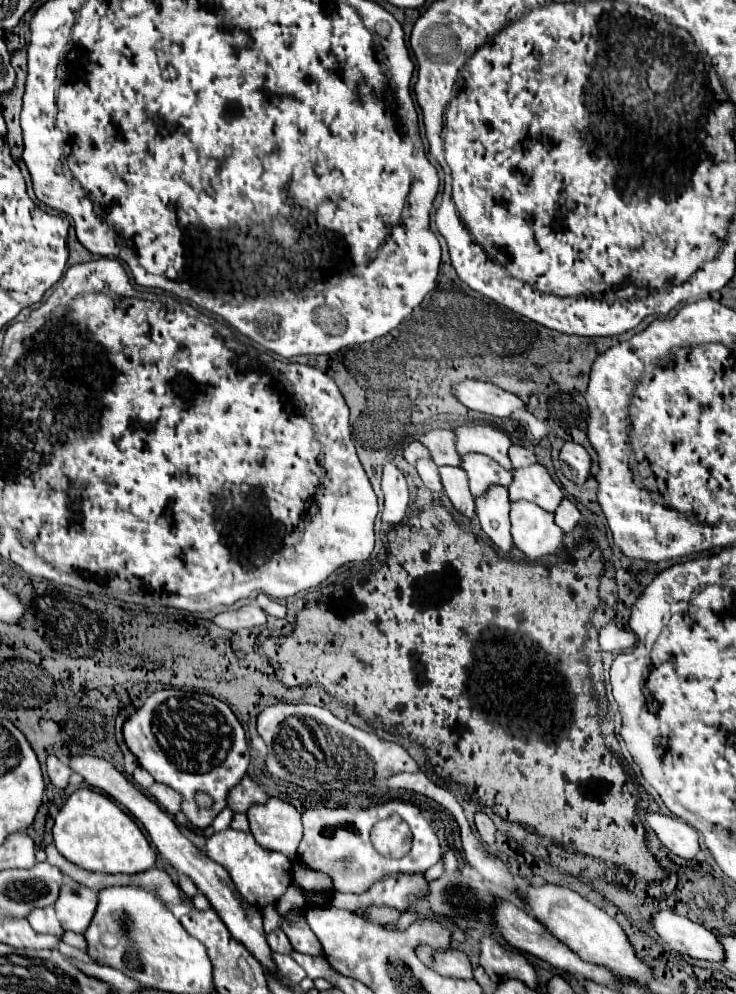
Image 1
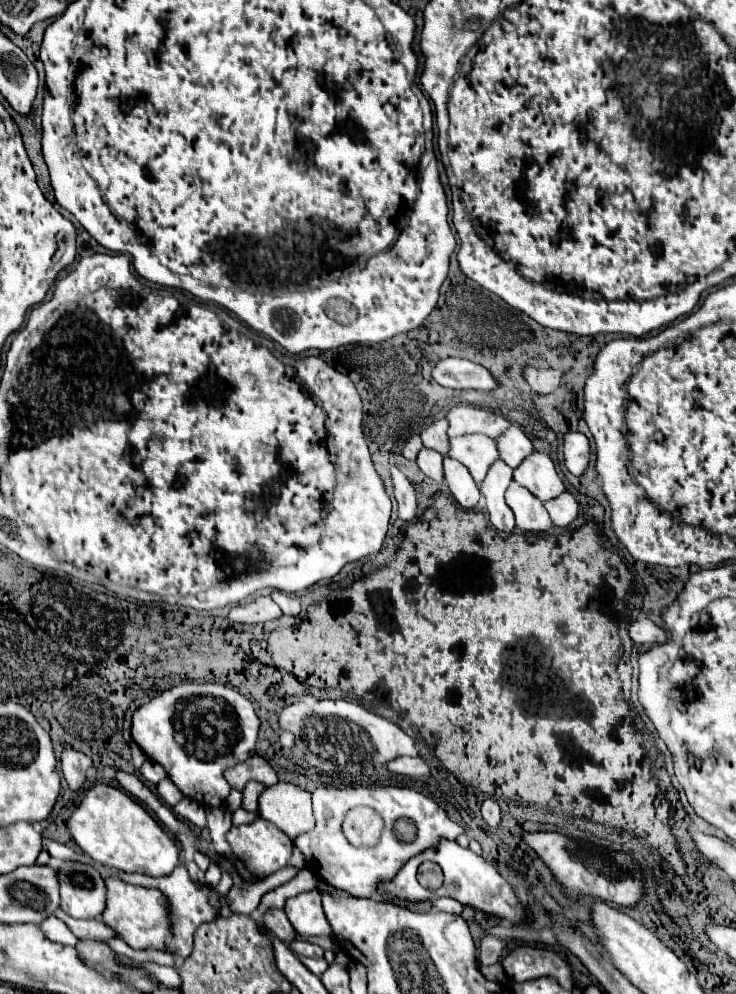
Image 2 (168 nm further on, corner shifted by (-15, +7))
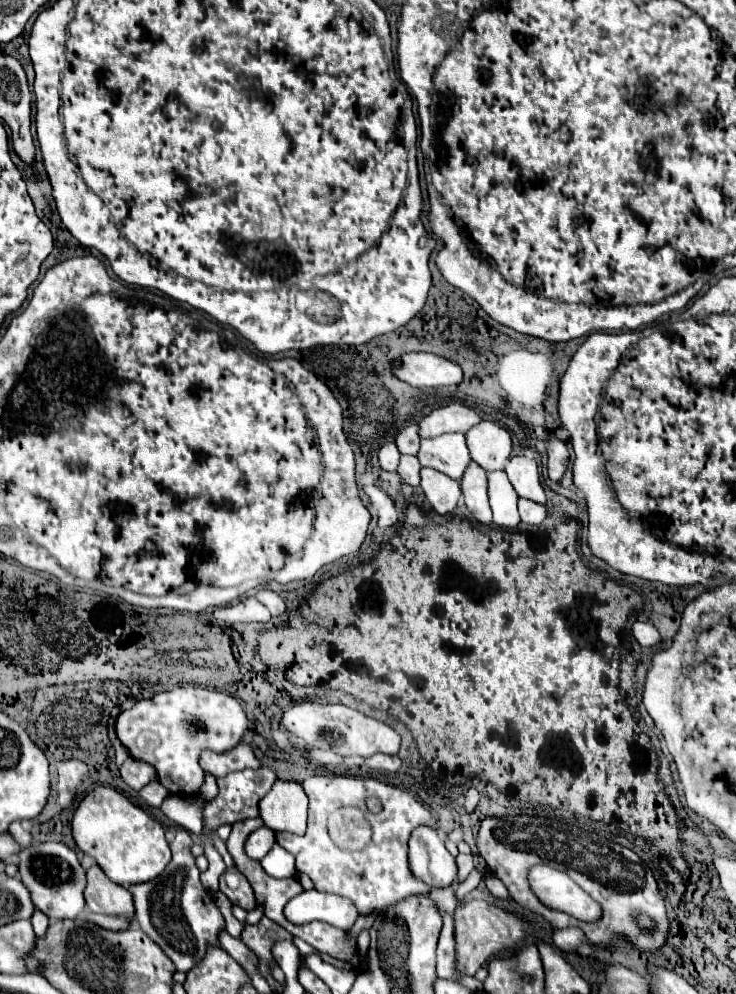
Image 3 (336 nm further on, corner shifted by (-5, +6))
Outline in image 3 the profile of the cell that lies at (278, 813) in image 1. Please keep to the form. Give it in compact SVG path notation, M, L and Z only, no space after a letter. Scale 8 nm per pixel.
M277 780L261 798L259 812L273 832L303 834L307 830L307 796L297 782Z

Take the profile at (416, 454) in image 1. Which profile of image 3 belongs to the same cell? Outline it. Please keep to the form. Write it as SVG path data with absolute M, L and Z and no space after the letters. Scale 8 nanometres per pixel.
M387 442L387 444L385 444L385 446L381 446L381 450L379 450L379 466L381 466L383 470L395 472L395 470L397 470L397 464L399 464L401 454L397 452L397 448L395 448L395 450L391 450L391 448L389 448L389 444L395 444L395 442Z

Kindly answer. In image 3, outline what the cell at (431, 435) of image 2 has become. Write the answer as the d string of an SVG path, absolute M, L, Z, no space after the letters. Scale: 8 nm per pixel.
M409 424L407 428L403 428L399 432L399 436L395 438L397 448L401 454L417 454L417 448L421 444L421 436L417 432L417 424Z

